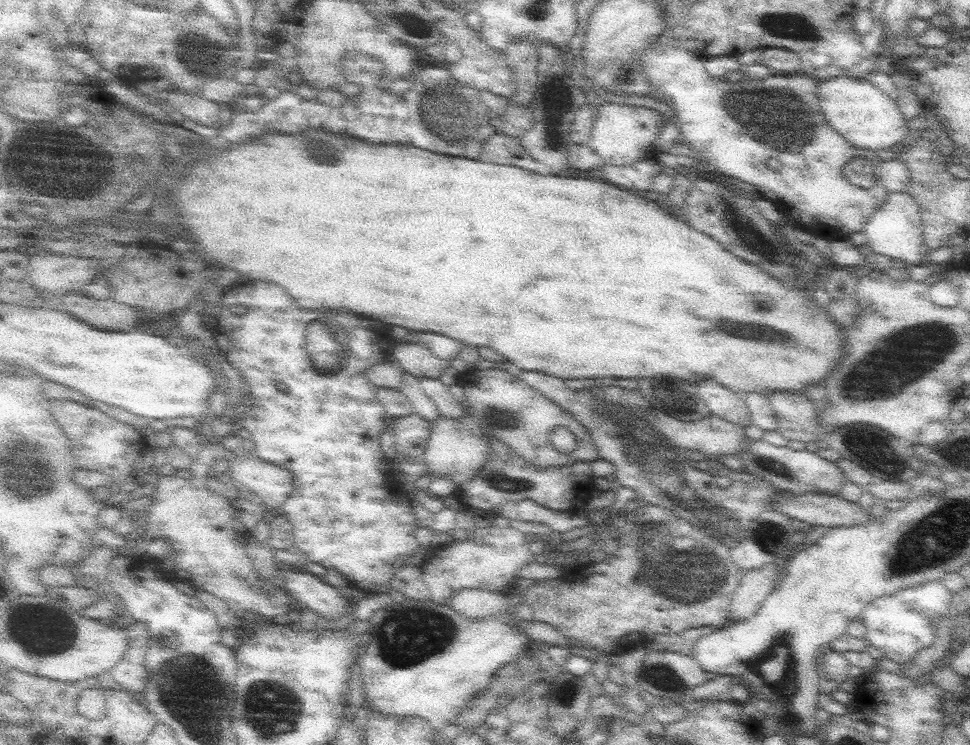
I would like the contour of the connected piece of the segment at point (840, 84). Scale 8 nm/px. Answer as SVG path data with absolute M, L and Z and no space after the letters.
M836 76L818 86L819 108L824 112L826 122L836 128L846 140L854 146L880 151L890 150L899 144L910 141L915 133L909 129L905 115L896 100L878 90L869 78L852 78L852 76Z

